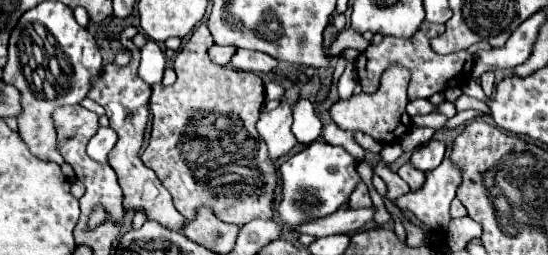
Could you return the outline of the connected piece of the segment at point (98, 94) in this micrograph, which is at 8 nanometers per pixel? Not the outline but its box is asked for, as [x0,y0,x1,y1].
[88,26,186,232]

